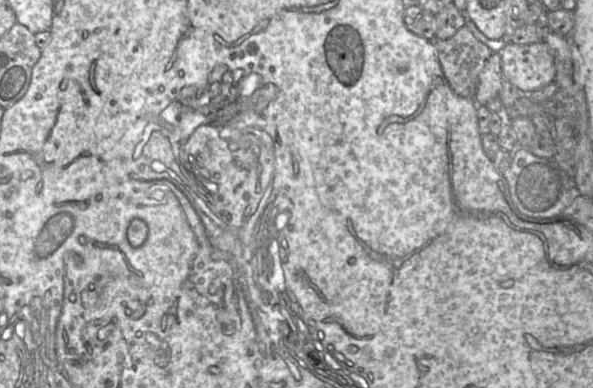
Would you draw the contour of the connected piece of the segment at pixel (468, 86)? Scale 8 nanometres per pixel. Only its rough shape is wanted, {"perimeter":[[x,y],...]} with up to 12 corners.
{"perimeter":[[465,26],[433,41],[451,89],[474,99],[494,52]]}

